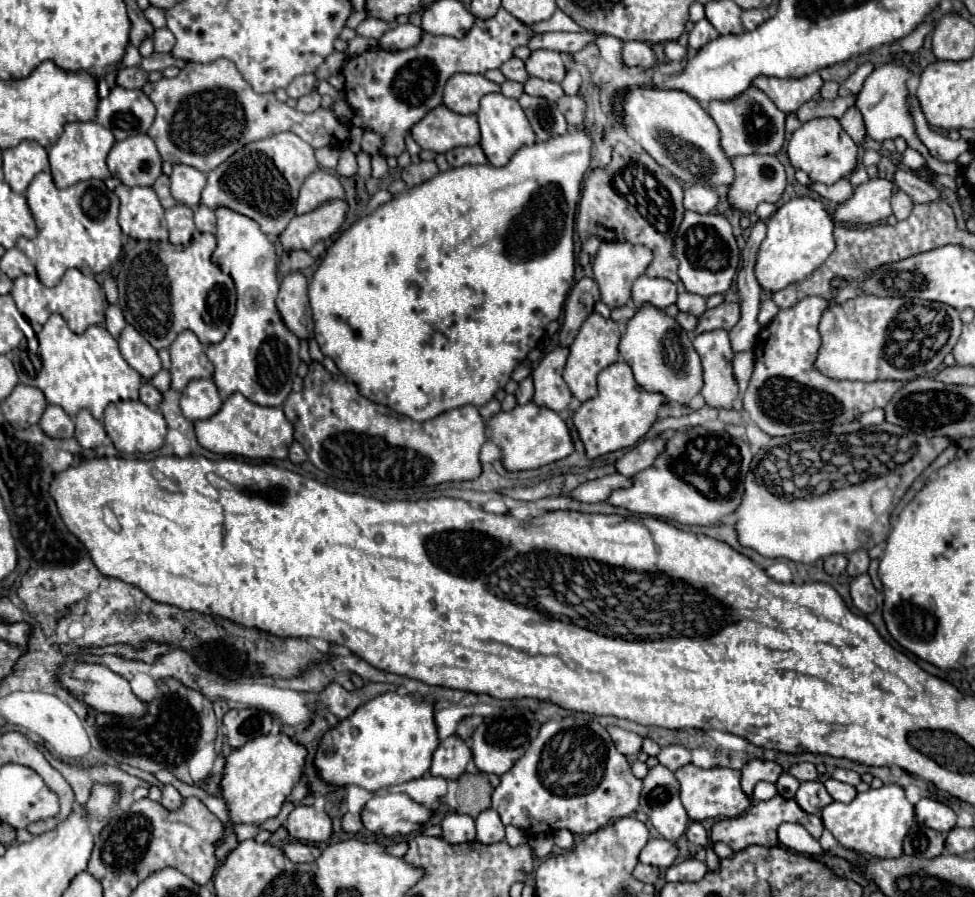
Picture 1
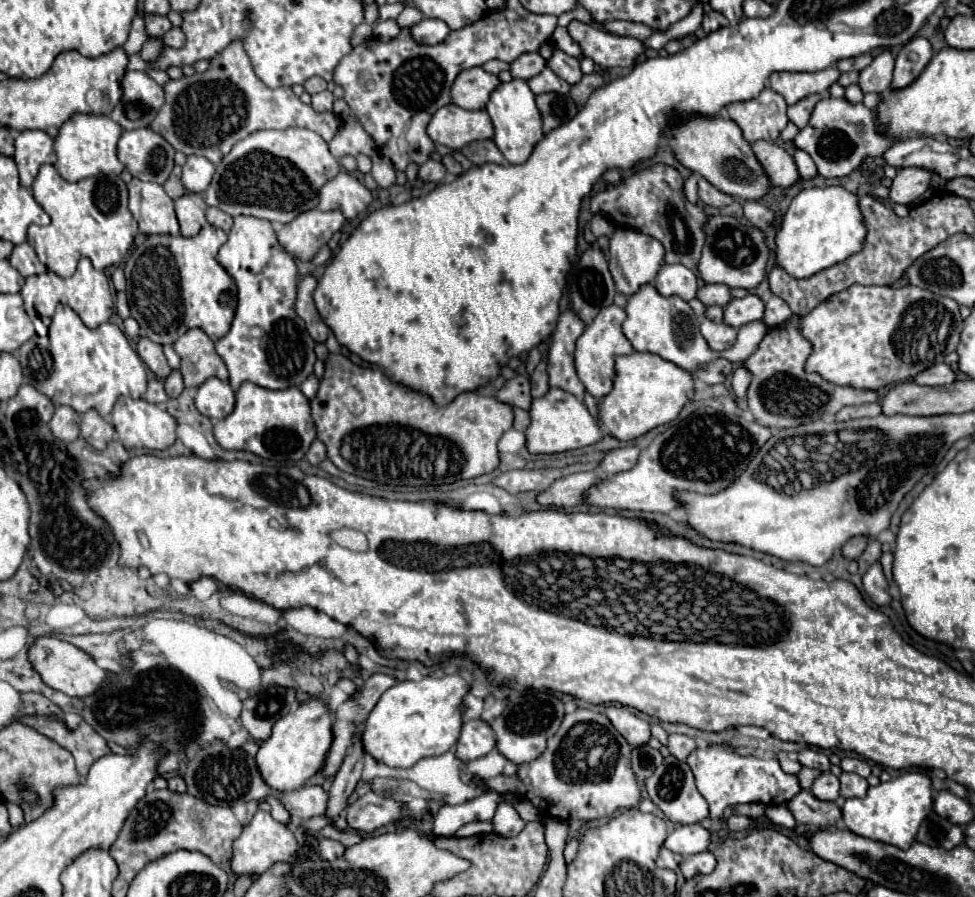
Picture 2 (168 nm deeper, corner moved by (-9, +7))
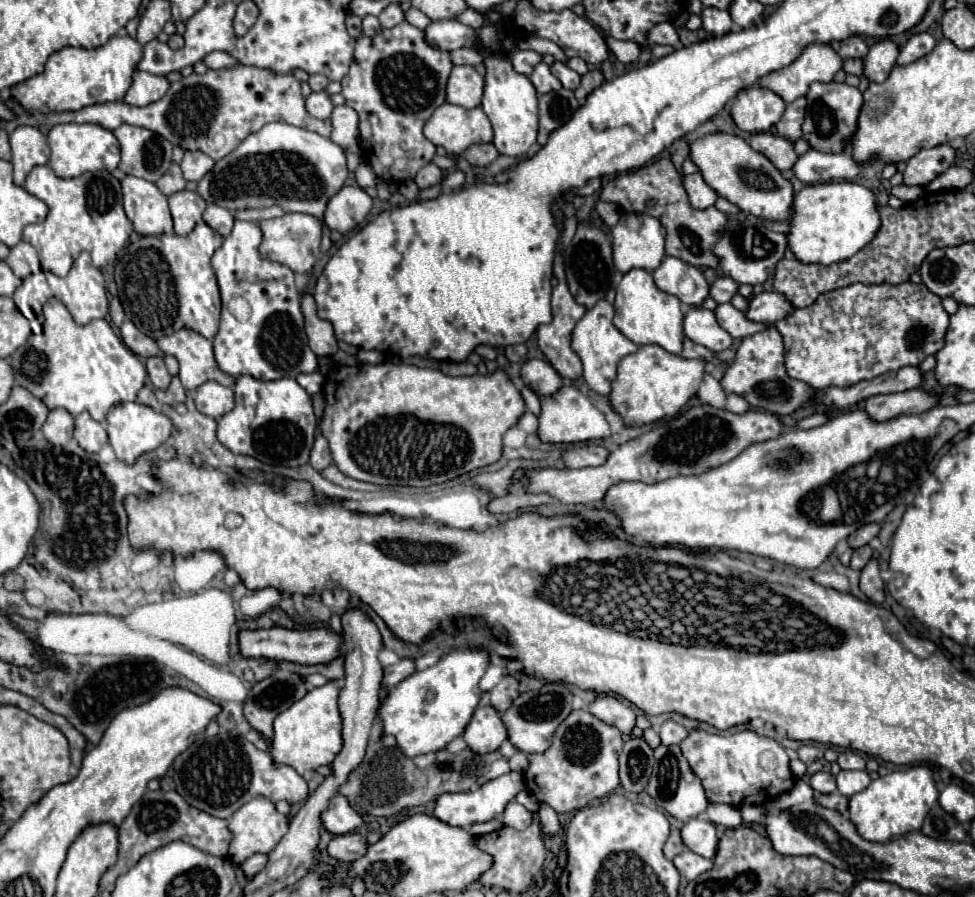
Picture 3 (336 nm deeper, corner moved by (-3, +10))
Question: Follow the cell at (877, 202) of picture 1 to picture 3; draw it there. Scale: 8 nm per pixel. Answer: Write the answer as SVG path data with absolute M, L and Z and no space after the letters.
M937 145L933 149L923 149L911 159L903 171L903 185L921 185L931 183L939 173L947 171L953 165L955 149L949 145Z

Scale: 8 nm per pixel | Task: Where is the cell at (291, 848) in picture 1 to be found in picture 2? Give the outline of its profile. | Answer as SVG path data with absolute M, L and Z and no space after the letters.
M323 838L323 840L319 842L319 846L317 846L317 852L319 852L319 856L325 858L325 860L335 860L335 858L339 858L339 856L345 854L345 846L343 846L341 842L337 842L337 840Z

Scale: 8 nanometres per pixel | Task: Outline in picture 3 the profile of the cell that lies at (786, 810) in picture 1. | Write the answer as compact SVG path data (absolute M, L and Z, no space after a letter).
M833 791L833 793L829 793L829 795L815 793L815 801L817 801L821 807L835 809L835 811L839 811L843 817L847 817L847 803L849 803L849 799L847 799L845 795L839 795L839 791Z

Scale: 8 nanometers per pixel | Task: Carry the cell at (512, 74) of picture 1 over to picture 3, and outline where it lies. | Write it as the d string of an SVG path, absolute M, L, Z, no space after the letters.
M513 51L513 53L509 53L509 61L517 73L529 77L533 67L541 61L541 55L535 51Z

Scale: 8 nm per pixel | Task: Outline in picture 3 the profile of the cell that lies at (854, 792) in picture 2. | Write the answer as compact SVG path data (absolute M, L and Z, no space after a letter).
M841 771L837 775L837 791L845 797L861 793L869 785L867 771Z

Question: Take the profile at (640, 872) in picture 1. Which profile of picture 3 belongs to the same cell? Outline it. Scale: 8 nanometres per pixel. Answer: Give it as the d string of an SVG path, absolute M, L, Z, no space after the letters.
M671 833L669 839L667 839L667 843L665 843L665 847L663 847L663 855L667 855L667 859L673 859L675 855L679 855L683 851L685 851L685 847L681 843L679 833Z

